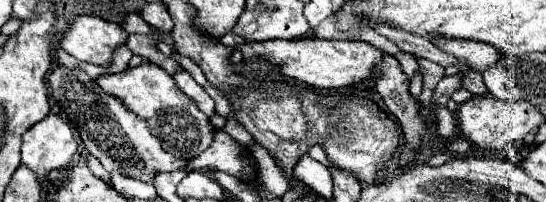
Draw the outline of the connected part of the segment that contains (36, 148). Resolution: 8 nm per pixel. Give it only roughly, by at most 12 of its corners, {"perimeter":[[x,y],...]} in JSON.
{"perimeter":[[54,113],[32,125],[22,163],[40,183],[78,149],[70,125]]}

